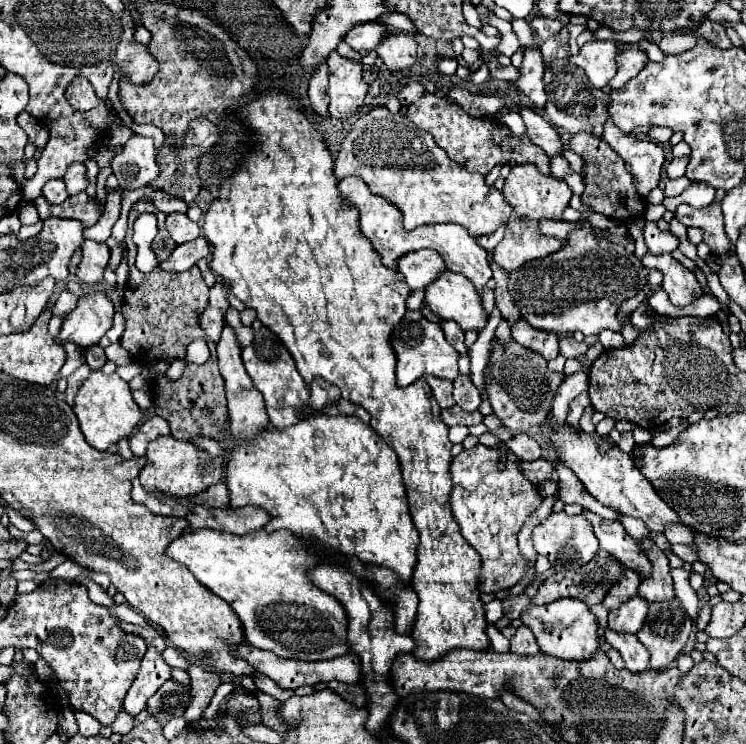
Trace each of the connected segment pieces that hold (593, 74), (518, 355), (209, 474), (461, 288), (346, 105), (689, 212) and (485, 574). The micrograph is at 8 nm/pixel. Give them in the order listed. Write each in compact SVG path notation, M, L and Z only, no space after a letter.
M592 41L580 47L580 53L568 59L570 63L584 69L590 83L604 89L612 75L616 75L616 43L614 41Z
M516 341L504 343L504 347L506 347L504 361L496 363L496 367L492 369L494 377L492 383L486 383L486 393L500 421L512 431L526 433L530 427L536 427L540 419L544 419L544 415L552 409L552 399L558 393L562 375L550 373L546 369L546 361L540 355L528 351L526 347L520 347Z
M160 435L148 443L146 465L140 471L138 479L146 489L162 489L162 491L178 495L178 497L188 497L188 495L196 495L224 479L224 459L212 457L208 451L198 449L190 441L178 441L172 435L166 435L166 437Z
M448 269L424 289L424 305L444 321L456 321L464 331L480 331L488 319L472 283L464 275Z
M336 51L326 63L330 69L330 85L326 89L326 95L330 97L328 113L334 119L348 119L358 113L368 93L368 83L362 79L362 65Z
M680 205L674 211L674 217L686 227L700 227L704 231L704 243L708 243L712 251L724 251L724 247L728 247L720 207L708 205L702 209L694 209L690 205Z
M476 445L456 455L450 465L450 509L464 539L482 557L480 591L484 593L510 589L524 577L526 561L518 551L516 535L522 529L526 517L542 503L542 495L534 483L524 479L520 463L522 459L506 449L506 463L504 469L500 469L500 447Z

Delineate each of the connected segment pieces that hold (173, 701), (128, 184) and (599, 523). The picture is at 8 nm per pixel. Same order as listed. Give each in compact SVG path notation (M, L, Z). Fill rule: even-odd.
M168 679L168 683L164 683L150 699L148 699L148 705L146 705L146 711L148 715L156 717L162 725L168 723L168 719L172 717L182 717L186 707L190 705L192 701L192 691L190 687L174 681L174 679Z
M134 135L114 157L112 169L120 187L124 189L136 189L158 179L160 169L156 163L152 139Z
M584 509L582 515L590 519L590 523L594 527L594 533L600 541L600 549L608 551L610 555L614 555L622 563L628 563L628 567L636 569L640 573L640 577L644 577L652 569L650 563L648 563L648 557L640 551L636 541L626 533L626 529L622 527L620 521L602 519L588 509Z

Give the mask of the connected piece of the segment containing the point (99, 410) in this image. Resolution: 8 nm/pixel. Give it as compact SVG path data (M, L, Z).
M92 369L88 379L82 381L72 409L78 417L78 423L86 441L100 451L106 451L112 443L118 443L122 437L130 437L138 427L138 423L142 421L142 411L134 403L128 383L120 379L116 373L106 375L100 369L98 371Z

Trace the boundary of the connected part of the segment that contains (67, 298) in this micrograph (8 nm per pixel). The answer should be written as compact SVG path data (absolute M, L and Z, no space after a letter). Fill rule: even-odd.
M62 291L60 297L56 299L54 307L52 307L52 313L54 313L56 317L66 317L66 315L76 307L76 301L78 301L78 299L76 299L70 291Z

